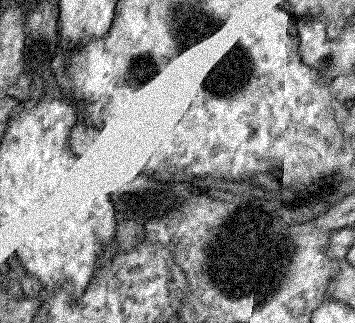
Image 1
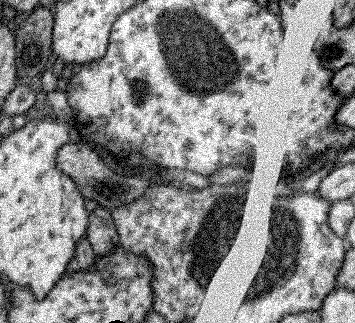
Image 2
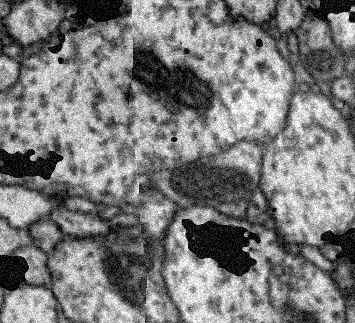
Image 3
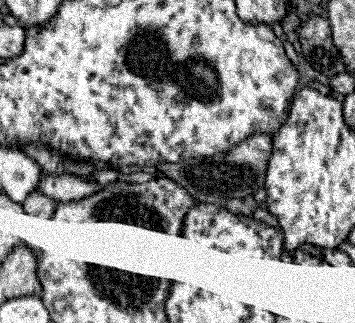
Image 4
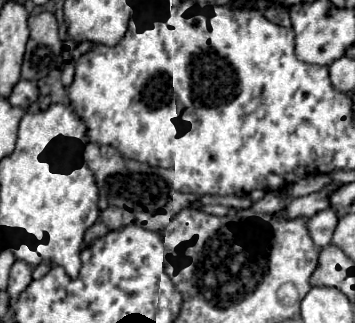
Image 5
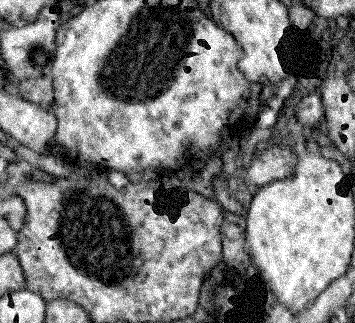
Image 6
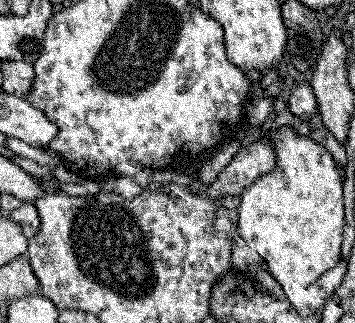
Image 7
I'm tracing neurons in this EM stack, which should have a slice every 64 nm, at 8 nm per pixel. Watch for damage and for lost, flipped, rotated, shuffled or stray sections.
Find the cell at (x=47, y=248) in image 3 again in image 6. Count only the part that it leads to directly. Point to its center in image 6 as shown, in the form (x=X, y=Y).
(x=12, y=210)

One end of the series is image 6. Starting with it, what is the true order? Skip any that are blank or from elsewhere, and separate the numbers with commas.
6, 7, 2, 1, 5, 4, 3

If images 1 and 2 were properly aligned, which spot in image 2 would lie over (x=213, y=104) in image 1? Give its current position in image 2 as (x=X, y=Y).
(x=187, y=99)

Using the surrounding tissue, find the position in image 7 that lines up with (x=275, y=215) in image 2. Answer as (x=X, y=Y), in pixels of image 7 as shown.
(x=99, y=219)

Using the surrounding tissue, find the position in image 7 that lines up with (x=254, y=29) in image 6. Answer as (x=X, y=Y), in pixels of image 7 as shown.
(x=244, y=22)

